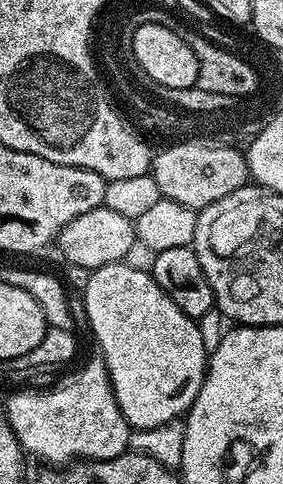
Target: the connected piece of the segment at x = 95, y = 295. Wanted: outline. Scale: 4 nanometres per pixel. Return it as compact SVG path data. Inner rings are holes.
M122 262L94 268L88 276L89 281L85 284L85 316L101 347L100 359L107 366L117 405L130 429L154 428L184 417L203 386L207 367L203 334L199 334L197 321L175 306L175 302L153 281L146 269L144 272L141 268L132 268L129 262Z

